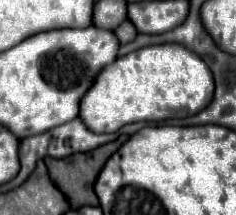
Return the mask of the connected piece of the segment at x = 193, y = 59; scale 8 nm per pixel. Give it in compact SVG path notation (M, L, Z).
M177 43L151 45L141 51L117 57L115 63L97 75L89 95L81 101L81 119L87 127L101 133L115 133L135 121L183 119L205 109L213 99L215 83L207 63L187 47Z

